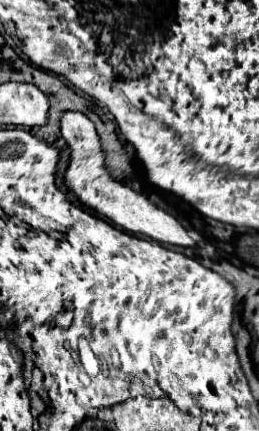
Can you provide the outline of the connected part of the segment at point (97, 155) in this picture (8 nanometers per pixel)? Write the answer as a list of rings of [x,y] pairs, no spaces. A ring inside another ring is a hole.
[[[65,112],[61,118],[61,134],[71,148],[71,164],[65,174],[65,182],[79,196],[81,204],[85,204],[87,208],[93,208],[97,214],[105,216],[105,220],[113,222],[115,226],[127,232],[143,234],[163,244],[197,246],[197,240],[189,236],[189,230],[175,216],[171,216],[169,212],[153,204],[145,194],[135,192],[133,188],[125,186],[123,182],[115,180],[109,174],[105,166],[105,152],[101,148],[95,124],[83,112]]]

